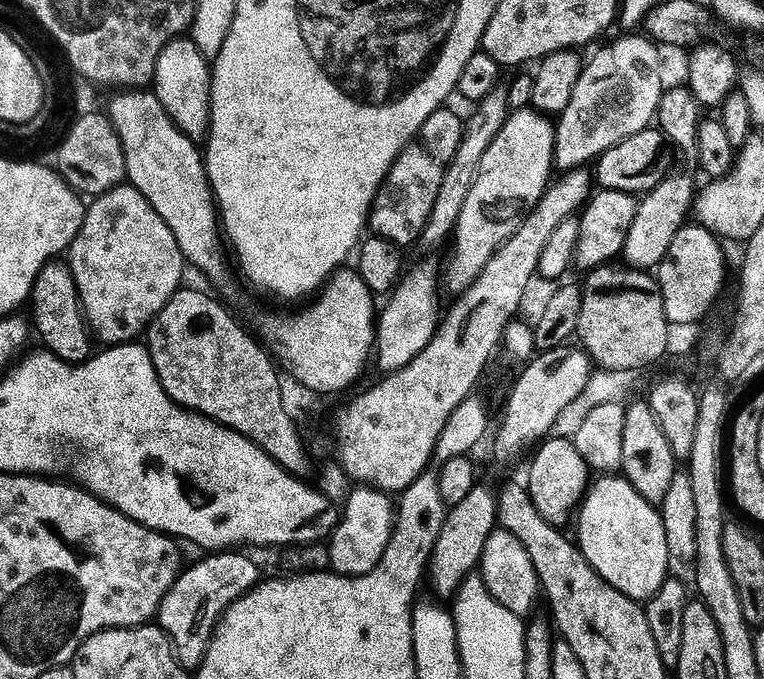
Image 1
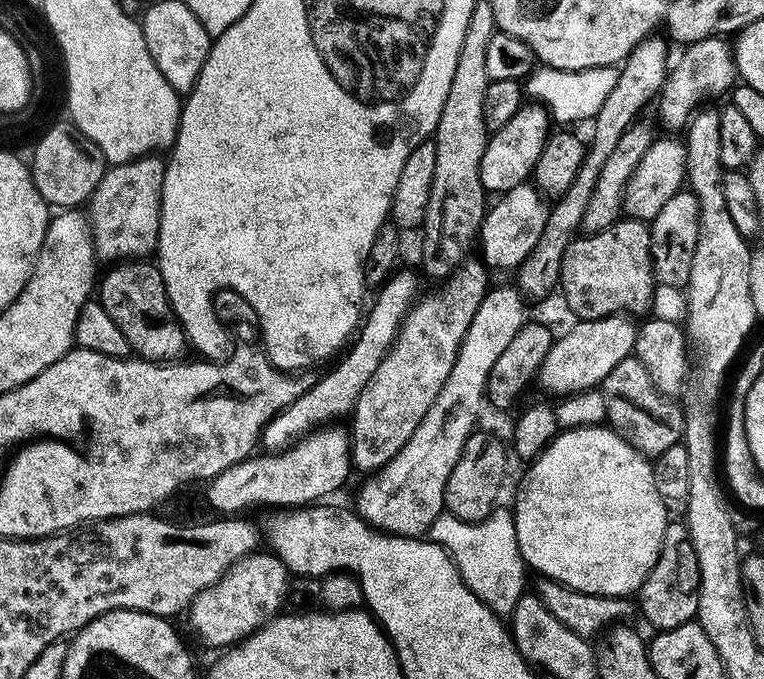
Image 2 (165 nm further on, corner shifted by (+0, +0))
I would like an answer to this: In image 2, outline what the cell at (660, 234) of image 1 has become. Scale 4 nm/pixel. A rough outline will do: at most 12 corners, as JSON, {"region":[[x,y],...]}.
{"region":[[713,38],[683,49],[658,96],[680,134],[711,96],[738,84],[734,48]]}

